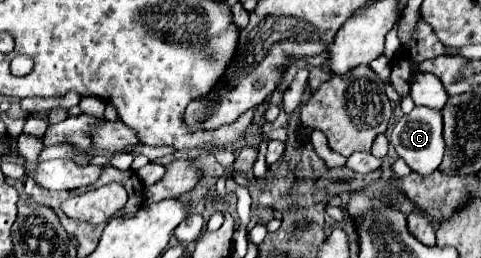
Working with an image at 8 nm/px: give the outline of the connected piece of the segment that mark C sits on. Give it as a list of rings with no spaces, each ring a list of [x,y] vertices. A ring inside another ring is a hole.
[[[414,106],[410,114],[404,114],[398,124],[392,130],[390,144],[394,146],[396,154],[418,174],[426,176],[432,174],[444,156],[444,144],[442,144],[442,112],[432,110],[426,106]]]

